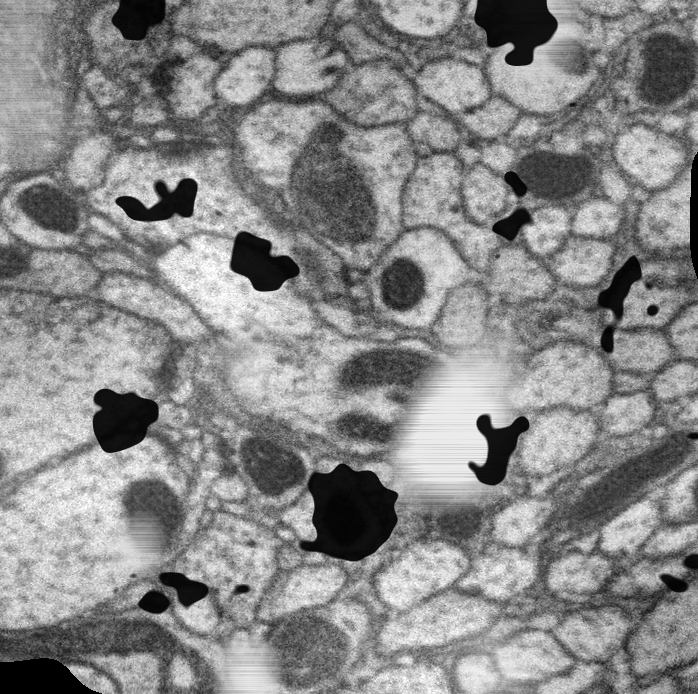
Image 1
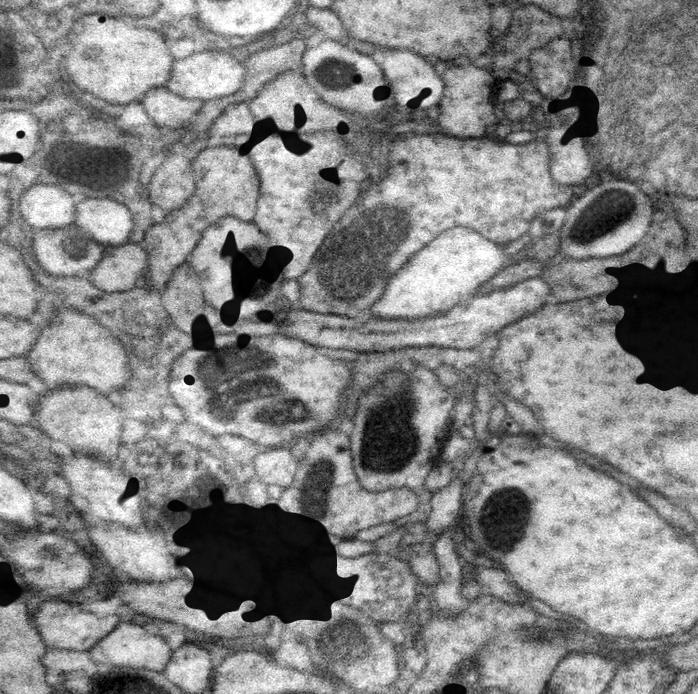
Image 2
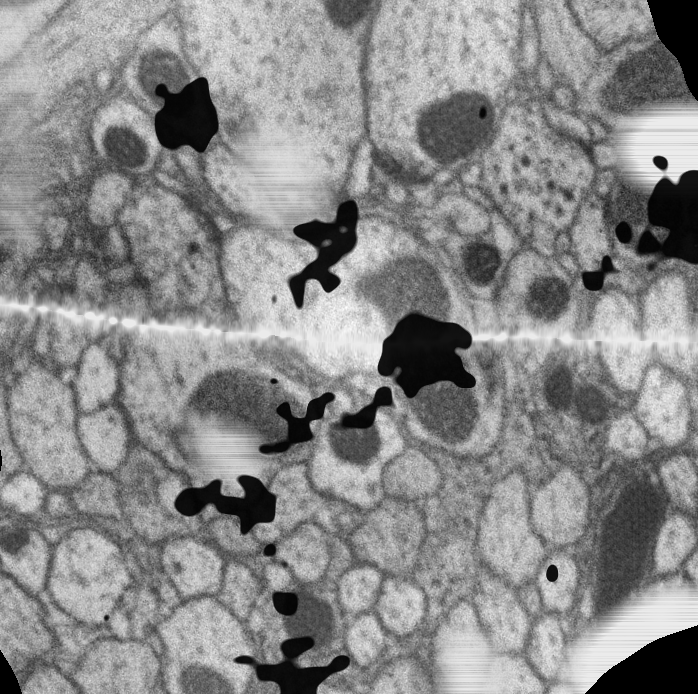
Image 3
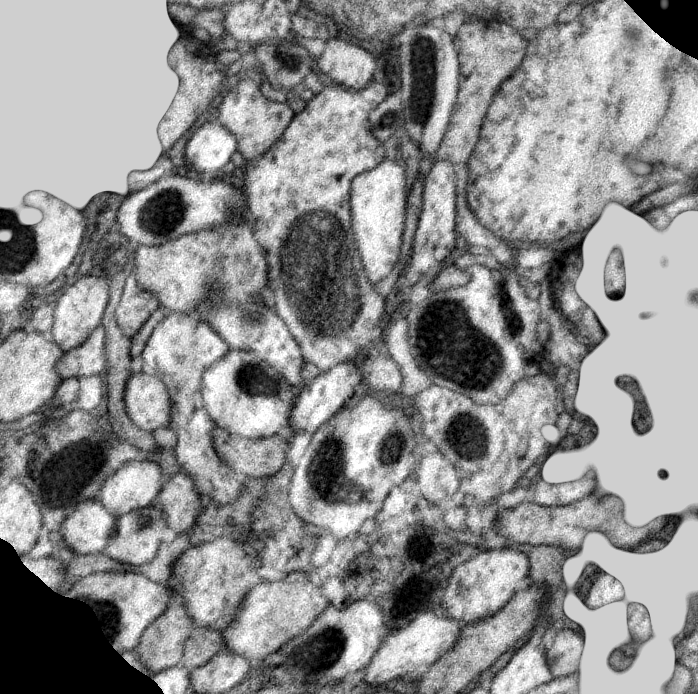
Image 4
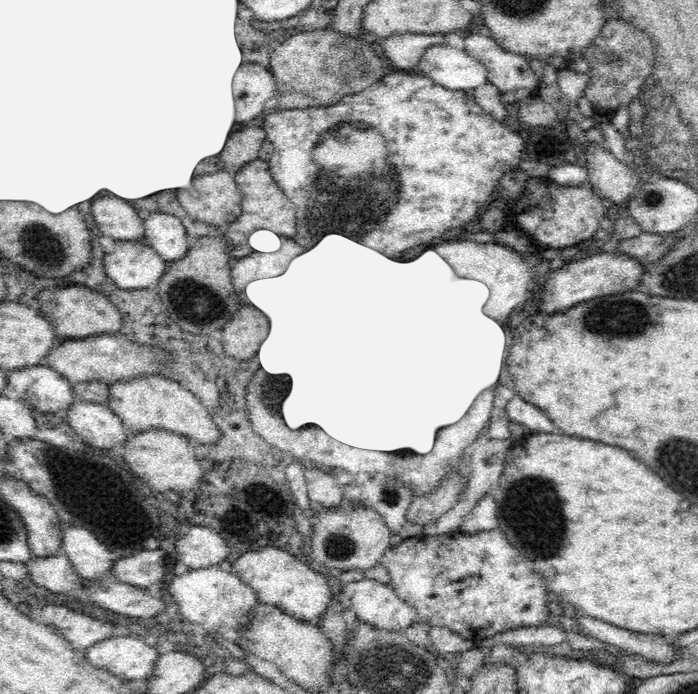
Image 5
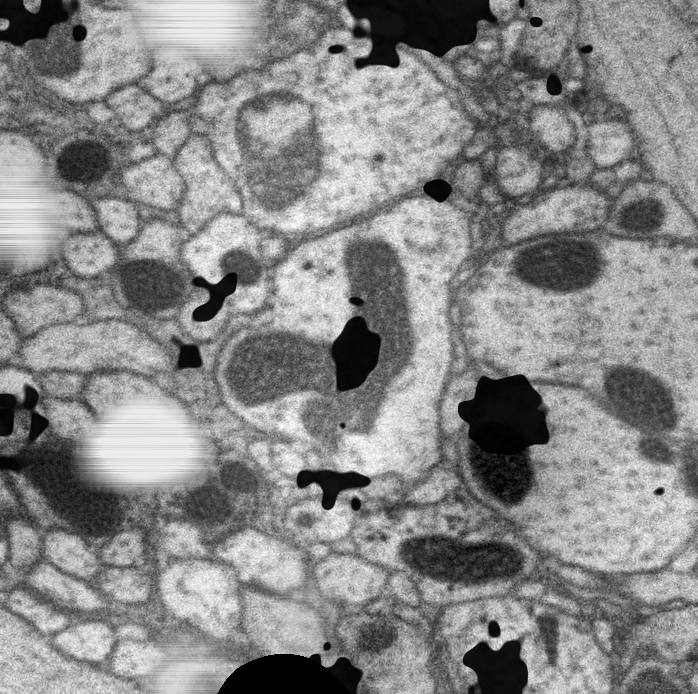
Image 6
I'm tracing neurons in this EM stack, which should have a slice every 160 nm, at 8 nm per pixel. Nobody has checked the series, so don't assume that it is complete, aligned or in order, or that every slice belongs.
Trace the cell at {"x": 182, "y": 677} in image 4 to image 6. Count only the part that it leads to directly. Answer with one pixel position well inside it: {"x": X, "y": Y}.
{"x": 15, "y": 389}

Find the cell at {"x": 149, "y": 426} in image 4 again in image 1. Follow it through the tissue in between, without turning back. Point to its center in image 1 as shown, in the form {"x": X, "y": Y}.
{"x": 483, "y": 193}

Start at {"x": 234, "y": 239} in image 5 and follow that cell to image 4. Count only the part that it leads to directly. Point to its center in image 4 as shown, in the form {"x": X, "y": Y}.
{"x": 181, "y": 348}

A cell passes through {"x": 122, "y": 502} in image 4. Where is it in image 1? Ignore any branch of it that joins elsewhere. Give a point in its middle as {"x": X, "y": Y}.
{"x": 547, "y": 229}

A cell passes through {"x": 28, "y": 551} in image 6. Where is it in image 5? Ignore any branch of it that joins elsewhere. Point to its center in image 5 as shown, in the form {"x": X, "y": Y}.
{"x": 44, "y": 529}

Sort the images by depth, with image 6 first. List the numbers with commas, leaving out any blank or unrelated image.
6, 5, 3, 1, 2, 4

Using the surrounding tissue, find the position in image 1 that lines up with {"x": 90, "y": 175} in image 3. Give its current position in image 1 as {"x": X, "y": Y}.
{"x": 58, "y": 159}

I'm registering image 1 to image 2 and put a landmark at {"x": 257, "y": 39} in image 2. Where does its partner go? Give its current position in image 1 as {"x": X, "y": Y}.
{"x": 404, "y": 41}

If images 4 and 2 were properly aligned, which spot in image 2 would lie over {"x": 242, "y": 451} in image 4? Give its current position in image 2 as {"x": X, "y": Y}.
{"x": 183, "y": 284}

